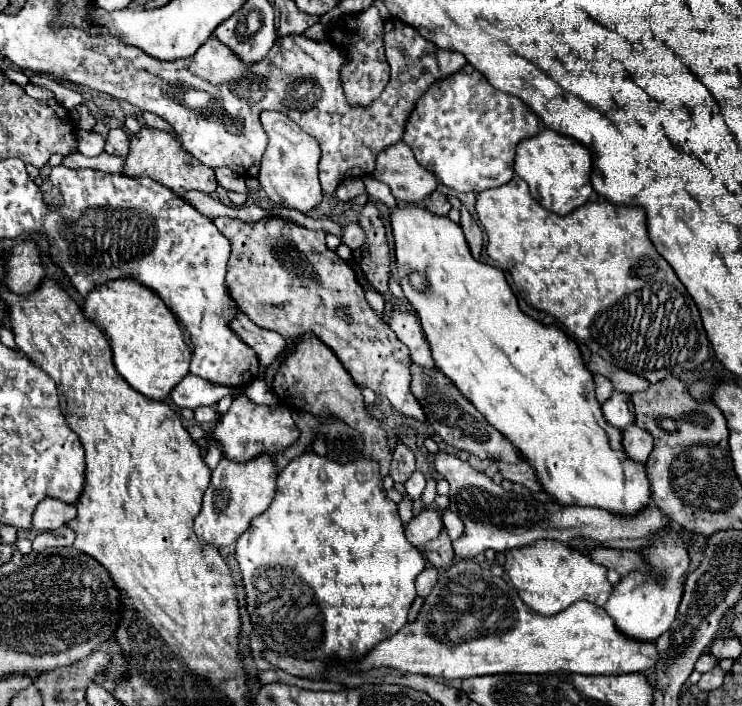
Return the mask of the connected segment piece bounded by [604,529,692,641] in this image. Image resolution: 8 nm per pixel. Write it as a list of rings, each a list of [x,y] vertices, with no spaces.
[[[672,529],[658,531],[650,535],[650,547],[644,551],[644,559],[652,567],[650,573],[640,573],[634,571],[628,577],[622,577],[618,585],[614,585],[614,591],[604,605],[606,613],[614,619],[618,631],[626,637],[632,637],[636,641],[656,641],[666,629],[672,625],[678,603],[682,599],[682,589],[684,589],[684,575],[688,573],[688,545],[692,543],[692,535],[682,531],[674,533]]]

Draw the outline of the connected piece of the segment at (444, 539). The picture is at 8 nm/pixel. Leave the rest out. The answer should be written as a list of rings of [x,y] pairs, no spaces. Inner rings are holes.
[[[444,529],[434,541],[426,543],[424,555],[426,555],[426,559],[428,559],[436,569],[446,569],[446,567],[452,565],[454,551],[452,551],[452,541],[450,541],[446,529]]]

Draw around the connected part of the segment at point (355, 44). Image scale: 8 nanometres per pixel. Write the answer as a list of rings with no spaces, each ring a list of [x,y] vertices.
[[[374,5],[358,13],[342,15],[338,21],[334,21],[334,25],[328,25],[328,39],[334,45],[338,45],[346,55],[346,63],[340,69],[346,101],[356,107],[368,107],[372,99],[380,97],[386,83],[390,81],[390,67],[384,57],[382,35],[384,35],[384,21]]]

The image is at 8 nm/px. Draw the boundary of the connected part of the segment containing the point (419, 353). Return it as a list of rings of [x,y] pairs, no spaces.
[[[392,309],[388,313],[388,317],[390,317],[390,329],[410,349],[412,363],[416,363],[424,369],[436,369],[436,363],[432,359],[428,341],[424,339],[424,333],[422,333],[422,327],[420,327],[418,319],[410,313],[400,313],[396,309]]]

